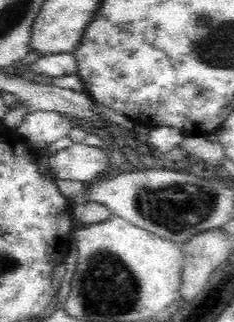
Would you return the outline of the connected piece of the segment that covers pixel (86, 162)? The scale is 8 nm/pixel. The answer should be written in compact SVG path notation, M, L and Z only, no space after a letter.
M73 144L49 158L49 173L55 180L85 182L98 178L110 165L109 160L111 157L101 147Z

